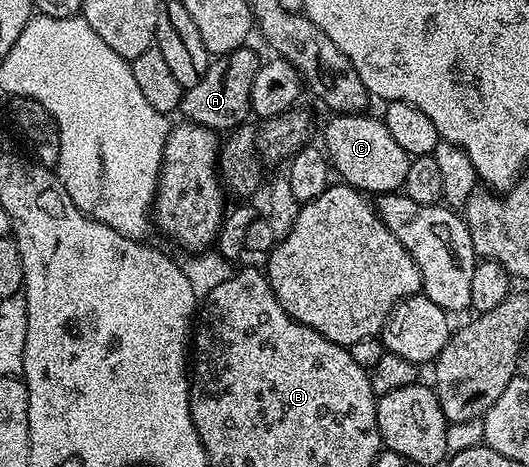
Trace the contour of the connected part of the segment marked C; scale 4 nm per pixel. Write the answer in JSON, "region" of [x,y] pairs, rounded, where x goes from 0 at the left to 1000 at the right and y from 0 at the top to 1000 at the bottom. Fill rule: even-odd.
{"region":[[[631,242],[614,270],[611,319],[622,334],[635,379],[650,396],[667,398],[698,420],[739,415],[764,400],[777,334],[747,308],[747,291],[732,283],[726,259],[718,251],[703,253],[699,244]]]}

